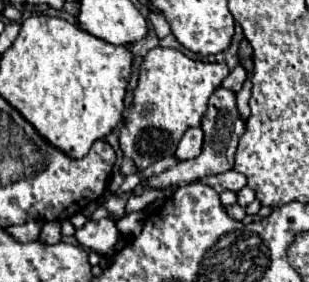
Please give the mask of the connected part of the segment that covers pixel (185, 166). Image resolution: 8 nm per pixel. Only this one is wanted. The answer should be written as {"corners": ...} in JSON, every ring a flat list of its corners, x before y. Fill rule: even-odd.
{"corners":[[225,87,215,89,215,93,209,97,209,109,207,109,207,113,203,117,201,129,205,131,205,143,203,143,205,147,203,147,203,151,201,151,199,157,189,159,189,161,181,161,173,169,167,169,161,175,151,177,147,181,147,185,137,185,137,189,133,193,141,193,145,187,159,187,159,189,165,189,165,187,183,187,183,185,199,181,201,177,217,175,217,173,225,173,225,171,233,169,235,149,237,149,239,137,245,133,245,121,239,115,237,95,231,89,225,89]]}

